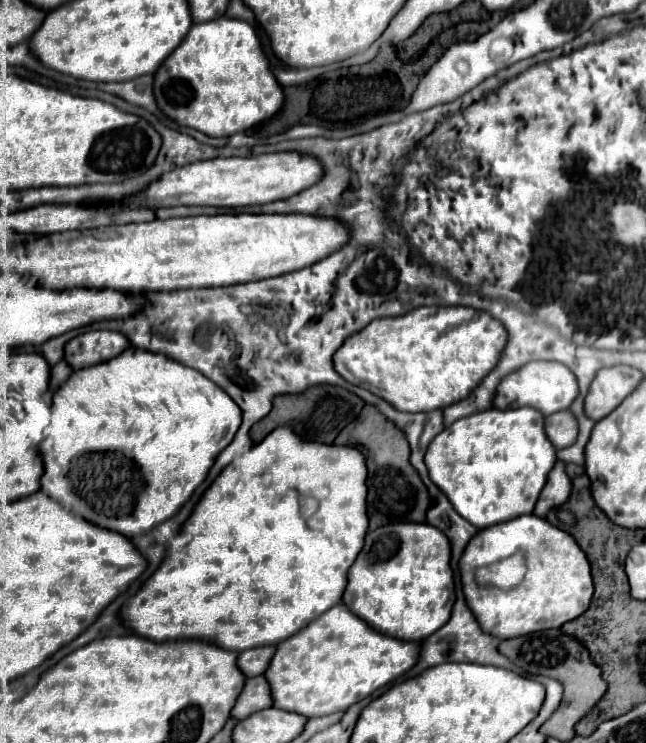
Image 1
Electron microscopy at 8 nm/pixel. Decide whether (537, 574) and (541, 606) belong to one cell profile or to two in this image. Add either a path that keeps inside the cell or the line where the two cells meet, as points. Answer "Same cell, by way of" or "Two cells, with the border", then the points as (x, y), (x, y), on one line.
Same cell, by way of (537, 590)

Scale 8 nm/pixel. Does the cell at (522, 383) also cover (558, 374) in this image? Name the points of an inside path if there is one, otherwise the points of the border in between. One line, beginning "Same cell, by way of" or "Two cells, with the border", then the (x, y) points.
Same cell, by way of (546, 386)

